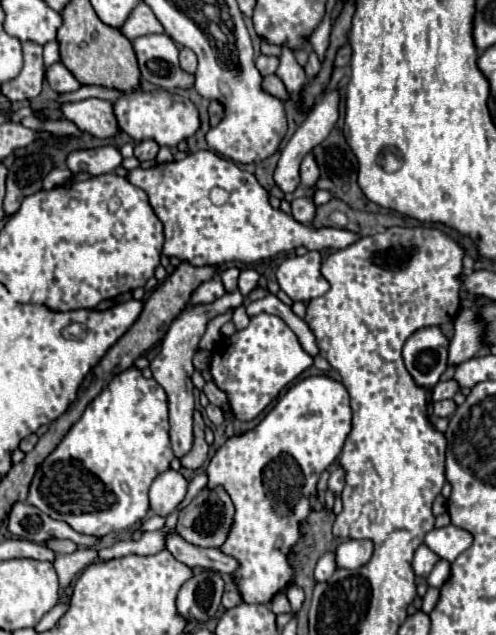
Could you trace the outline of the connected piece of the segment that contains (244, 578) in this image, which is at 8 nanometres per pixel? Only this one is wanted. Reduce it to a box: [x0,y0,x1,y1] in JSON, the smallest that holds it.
[206,375,352,605]

